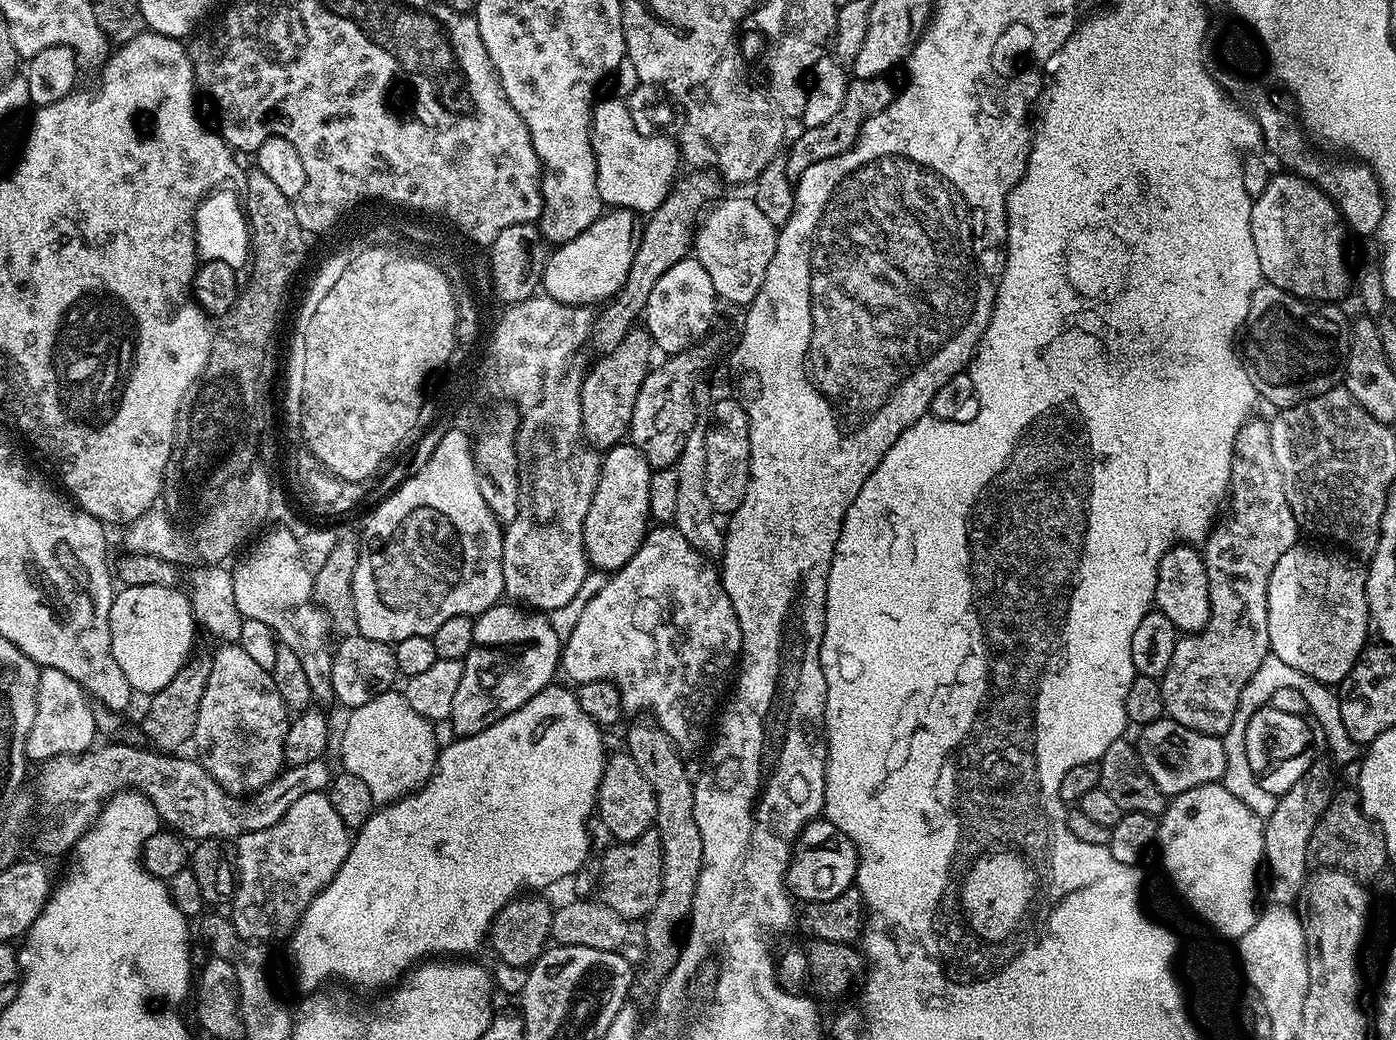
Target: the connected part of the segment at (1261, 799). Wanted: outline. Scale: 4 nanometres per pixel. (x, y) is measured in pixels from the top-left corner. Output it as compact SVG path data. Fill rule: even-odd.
M1269 654L1266 658L1262 658L1258 670L1254 670L1254 674L1246 682L1246 686L1238 698L1238 706L1234 710L1234 718L1222 737L1226 756L1223 786L1226 790L1230 790L1230 794L1234 794L1234 798L1238 798L1238 802L1242 802L1255 816L1261 818L1268 817L1272 812L1274 798L1269 792L1262 790L1262 786L1258 786L1256 780L1253 780L1250 766L1244 759L1246 726L1253 714L1271 701L1272 695L1278 687L1290 687L1291 689L1300 690L1303 697L1306 698L1306 706L1310 710L1311 715L1319 718L1322 714L1322 704L1328 704L1328 693L1332 691L1332 688L1317 682L1313 677L1312 681L1304 672L1307 671L1301 670L1295 664L1288 663L1287 660L1279 660L1274 655Z

